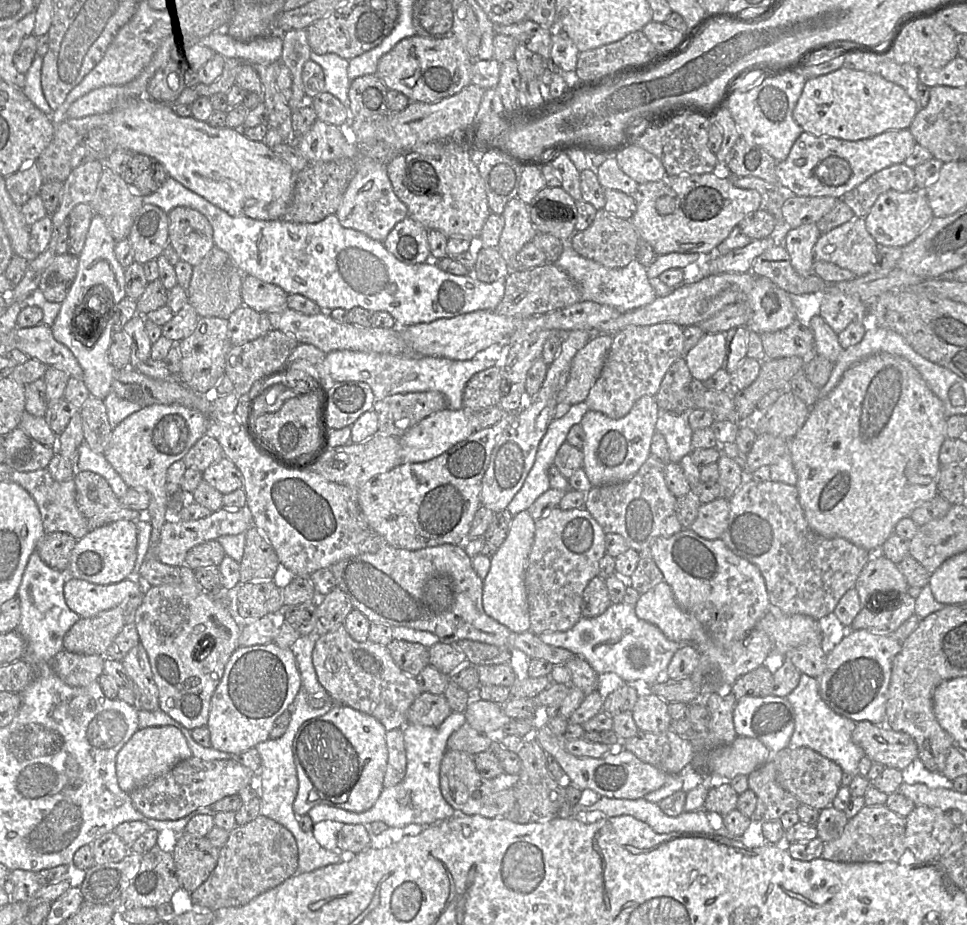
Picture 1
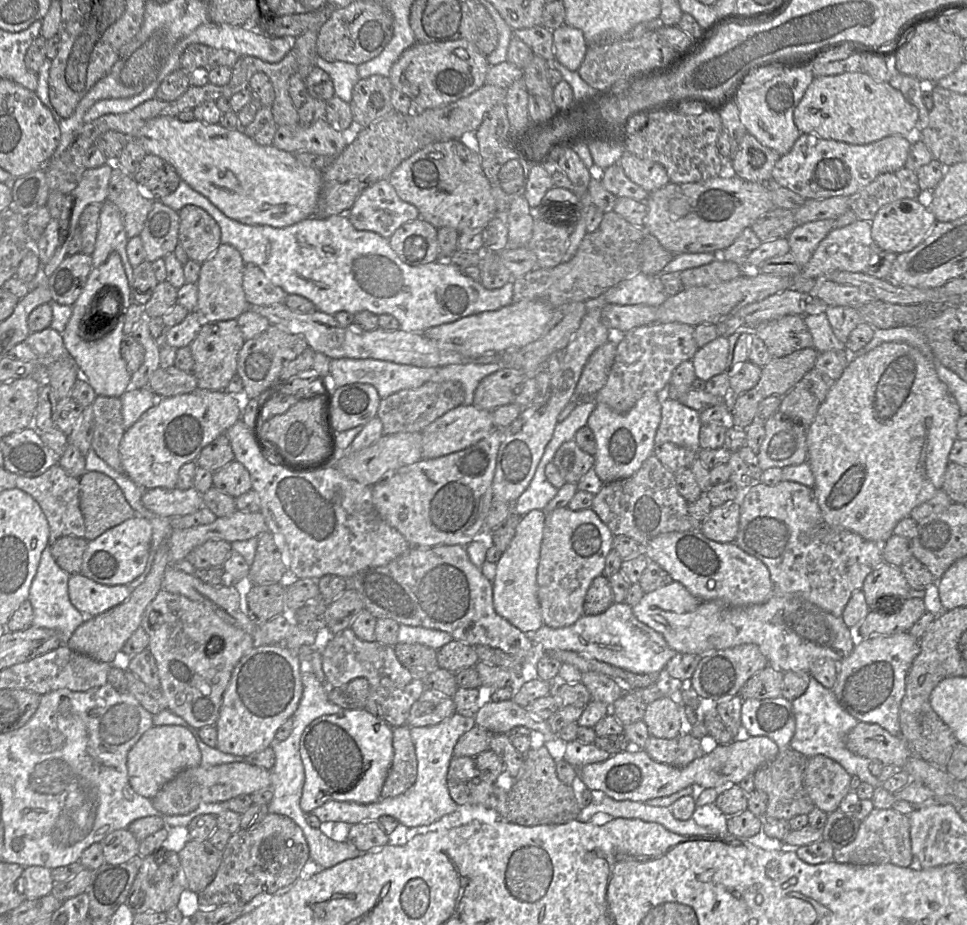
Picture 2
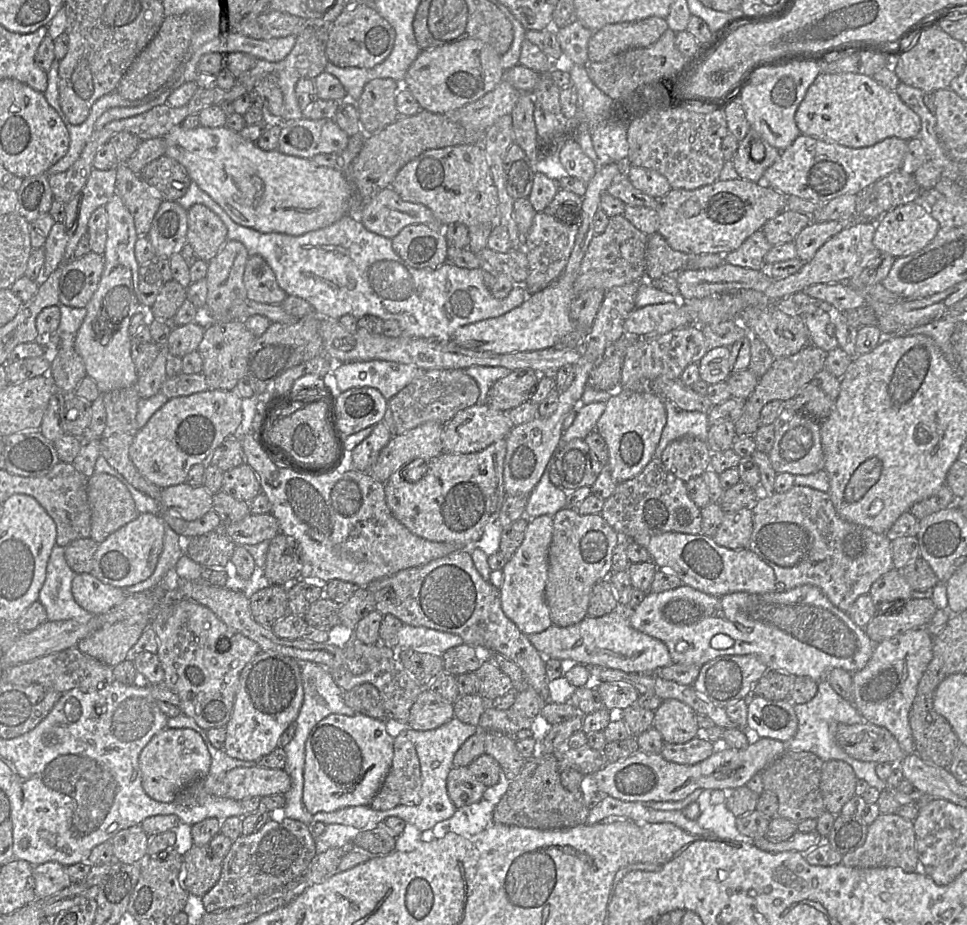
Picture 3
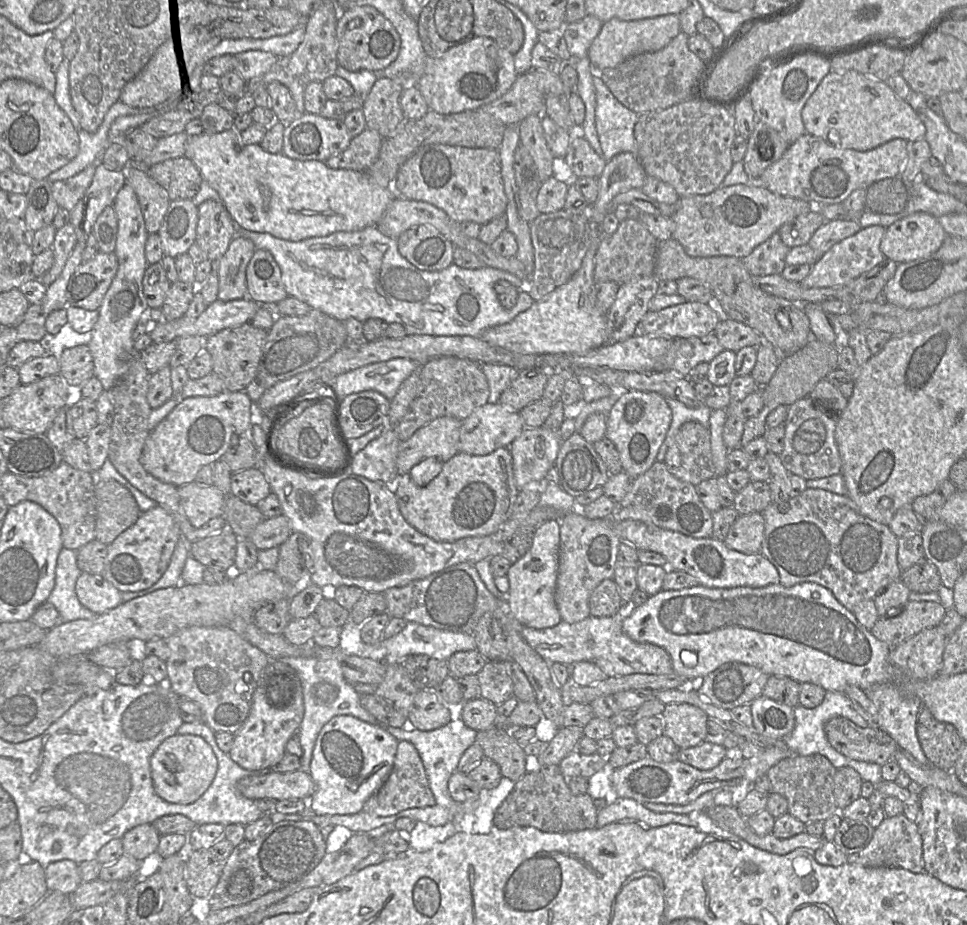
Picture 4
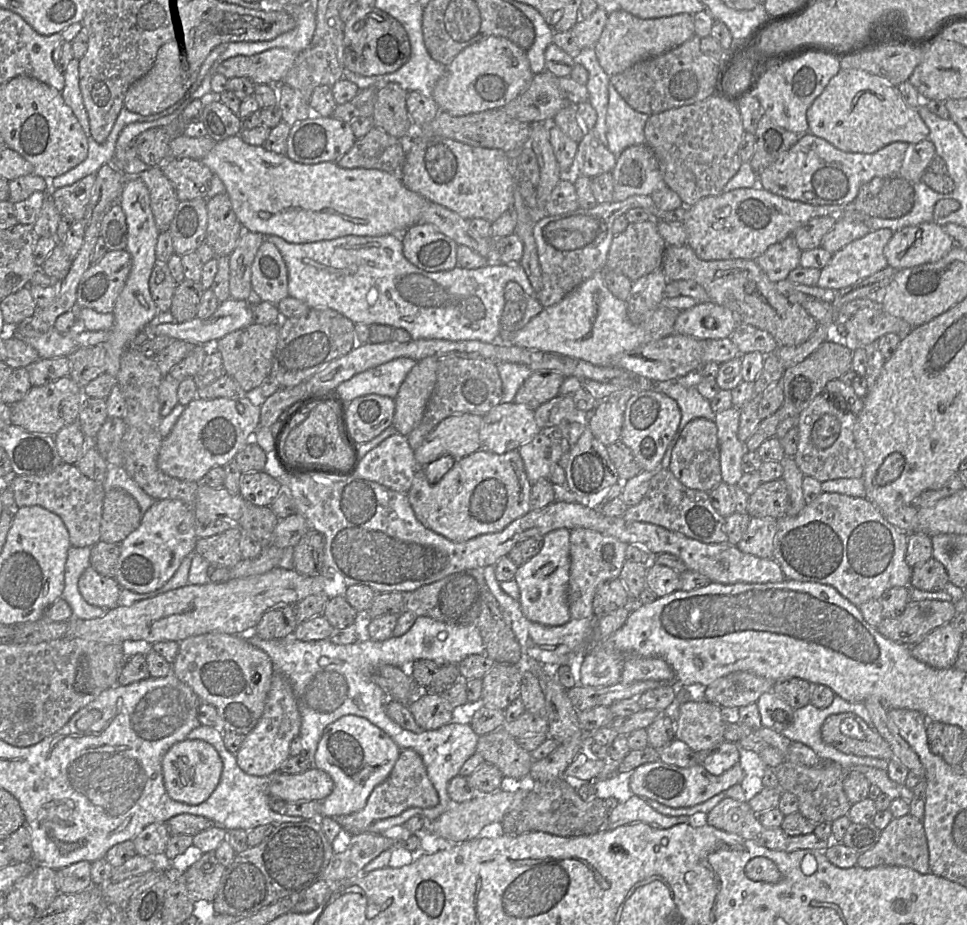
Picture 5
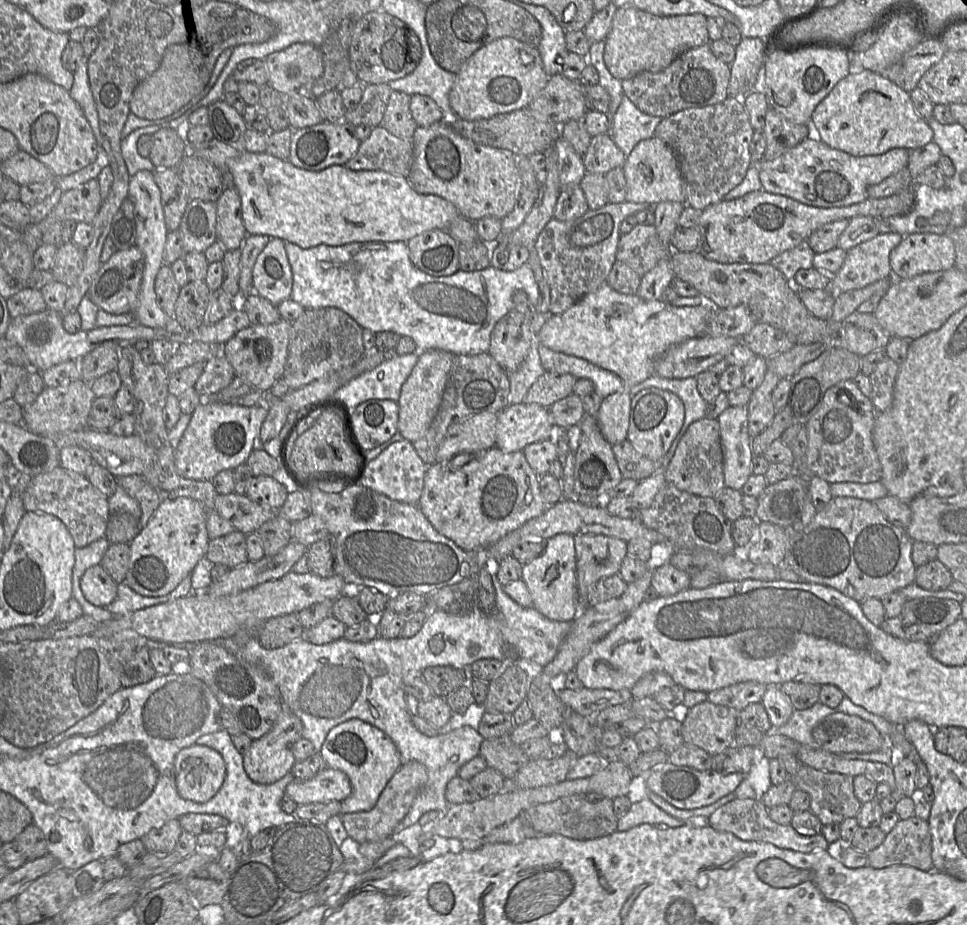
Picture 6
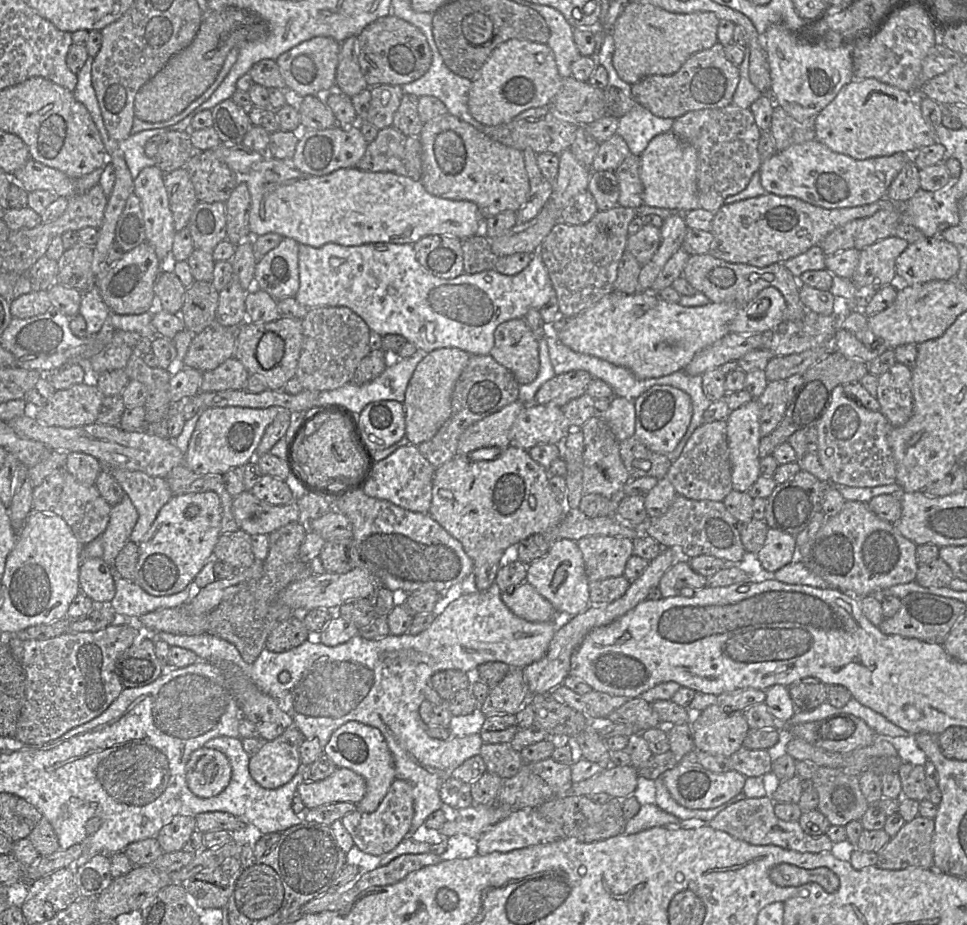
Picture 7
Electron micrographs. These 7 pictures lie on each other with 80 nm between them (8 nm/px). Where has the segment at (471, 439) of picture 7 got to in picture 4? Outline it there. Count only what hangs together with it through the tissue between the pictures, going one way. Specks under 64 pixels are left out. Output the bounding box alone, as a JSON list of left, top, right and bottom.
[396,417,462,474]

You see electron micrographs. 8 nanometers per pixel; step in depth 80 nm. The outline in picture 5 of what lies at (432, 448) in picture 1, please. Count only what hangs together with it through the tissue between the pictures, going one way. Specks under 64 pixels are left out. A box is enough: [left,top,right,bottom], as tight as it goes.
[479,402,540,454]

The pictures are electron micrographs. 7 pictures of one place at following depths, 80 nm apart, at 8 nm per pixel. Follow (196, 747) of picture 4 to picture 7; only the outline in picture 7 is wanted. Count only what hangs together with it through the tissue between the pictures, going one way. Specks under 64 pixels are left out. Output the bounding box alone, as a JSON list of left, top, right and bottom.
[186,748,231,798]

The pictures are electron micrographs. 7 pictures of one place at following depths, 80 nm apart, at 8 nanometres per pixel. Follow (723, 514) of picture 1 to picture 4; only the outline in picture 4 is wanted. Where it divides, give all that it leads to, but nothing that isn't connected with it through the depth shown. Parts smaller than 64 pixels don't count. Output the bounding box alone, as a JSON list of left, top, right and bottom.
[723,513,765,554]

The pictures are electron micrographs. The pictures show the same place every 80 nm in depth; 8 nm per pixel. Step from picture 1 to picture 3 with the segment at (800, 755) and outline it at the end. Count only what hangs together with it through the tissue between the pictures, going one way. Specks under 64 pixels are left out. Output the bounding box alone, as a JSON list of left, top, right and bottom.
[820,760,857,813]

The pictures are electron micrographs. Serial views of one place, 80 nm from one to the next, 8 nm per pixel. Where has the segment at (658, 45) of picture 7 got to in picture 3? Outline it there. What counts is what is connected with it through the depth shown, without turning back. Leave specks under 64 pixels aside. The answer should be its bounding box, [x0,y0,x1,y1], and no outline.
[588,17,667,62]

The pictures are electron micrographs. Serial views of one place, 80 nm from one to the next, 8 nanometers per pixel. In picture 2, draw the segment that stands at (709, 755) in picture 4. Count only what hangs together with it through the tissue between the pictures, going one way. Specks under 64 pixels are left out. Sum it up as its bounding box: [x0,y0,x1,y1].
[642,733,714,767]

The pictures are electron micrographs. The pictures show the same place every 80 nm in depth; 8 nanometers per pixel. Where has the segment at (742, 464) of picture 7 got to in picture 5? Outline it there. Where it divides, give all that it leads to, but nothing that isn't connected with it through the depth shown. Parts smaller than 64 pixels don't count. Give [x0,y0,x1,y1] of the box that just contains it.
[713,407,748,486]

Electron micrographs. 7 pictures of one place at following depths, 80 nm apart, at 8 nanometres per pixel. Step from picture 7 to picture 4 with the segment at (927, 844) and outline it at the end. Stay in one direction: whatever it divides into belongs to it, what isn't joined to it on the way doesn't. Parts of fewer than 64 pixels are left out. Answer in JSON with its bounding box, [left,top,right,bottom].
[847,814,924,873]

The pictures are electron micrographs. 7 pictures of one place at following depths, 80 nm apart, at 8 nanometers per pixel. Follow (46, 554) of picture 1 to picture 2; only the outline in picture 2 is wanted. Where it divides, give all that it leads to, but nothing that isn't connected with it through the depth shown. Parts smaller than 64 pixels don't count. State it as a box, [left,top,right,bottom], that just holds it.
[49,536,87,575]

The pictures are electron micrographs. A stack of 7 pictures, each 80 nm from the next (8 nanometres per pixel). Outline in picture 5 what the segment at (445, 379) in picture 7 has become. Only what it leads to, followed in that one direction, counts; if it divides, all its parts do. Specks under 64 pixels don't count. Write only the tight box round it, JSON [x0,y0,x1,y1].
[392,357,438,435]

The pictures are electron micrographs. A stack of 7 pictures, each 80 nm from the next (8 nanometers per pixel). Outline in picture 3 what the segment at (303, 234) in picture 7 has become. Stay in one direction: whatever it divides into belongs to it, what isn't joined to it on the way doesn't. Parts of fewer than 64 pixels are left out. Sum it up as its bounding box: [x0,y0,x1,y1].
[163,125,354,236]

